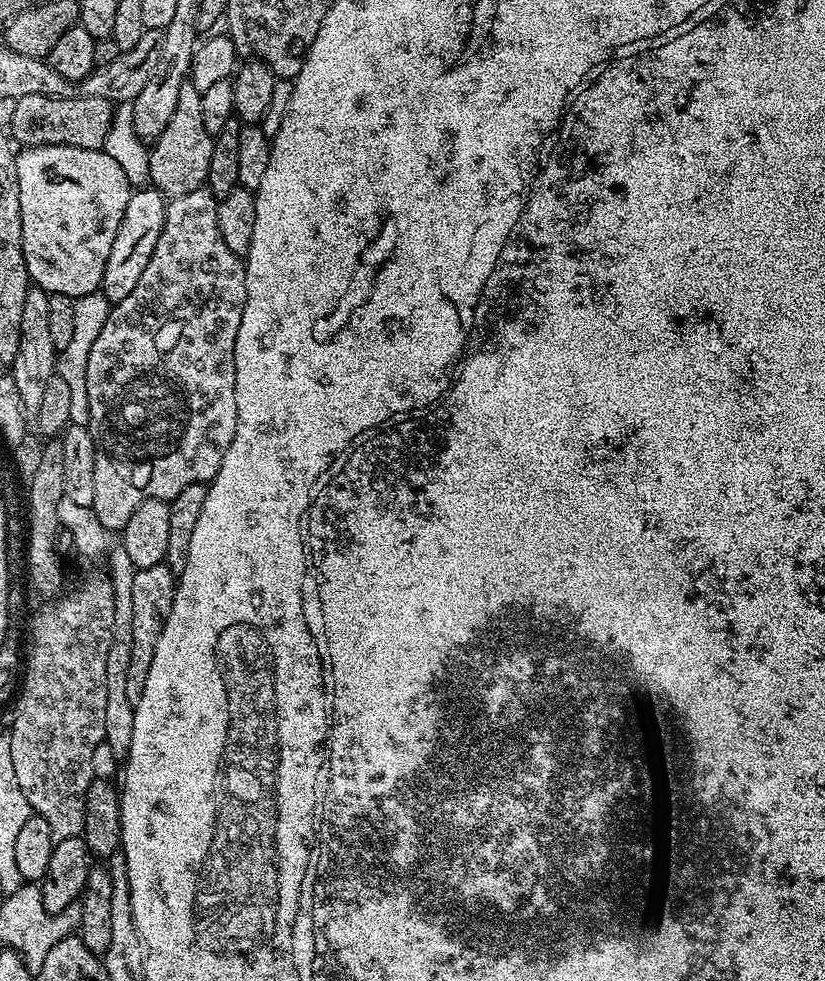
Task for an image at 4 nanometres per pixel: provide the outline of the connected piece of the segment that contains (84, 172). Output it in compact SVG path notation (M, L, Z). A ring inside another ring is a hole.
M51 144L50 146L38 146L37 148L24 148L17 155L16 169L18 170L18 190L20 191L20 209L22 210L22 250L26 258L29 281L43 292L66 294L73 298L97 291L102 282L102 274L106 270L106 258L110 258L110 246L114 246L114 234L118 234L122 214L126 214L126 202L132 197L134 191L133 185L129 184L121 166L118 166L118 162L110 154L99 148L79 148L78 146Z

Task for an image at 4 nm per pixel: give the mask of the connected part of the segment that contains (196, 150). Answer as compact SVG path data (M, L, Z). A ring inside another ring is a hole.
M178 94L178 106L166 125L166 130L151 145L149 156L149 176L151 187L171 198L190 194L190 190L205 187L210 170L213 136L202 126L202 98Z

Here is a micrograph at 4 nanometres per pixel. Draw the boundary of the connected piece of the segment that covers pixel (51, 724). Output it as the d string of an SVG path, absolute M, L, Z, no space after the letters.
M107 575L92 576L85 584L80 584L69 596L61 595L51 602L45 603L44 609L32 620L32 649L26 652L26 667L22 672L22 683L15 697L16 713L12 716L12 732L7 733L10 742L10 754L14 761L14 774L18 774L18 786L22 786L22 794L26 794L26 802L32 808L33 813L41 816L50 824L57 841L79 836L84 830L84 799L86 790L92 781L92 767L90 762L94 759L94 746L104 743L106 734L106 658L110 654L112 645L112 632L116 629L114 622L114 586Z

